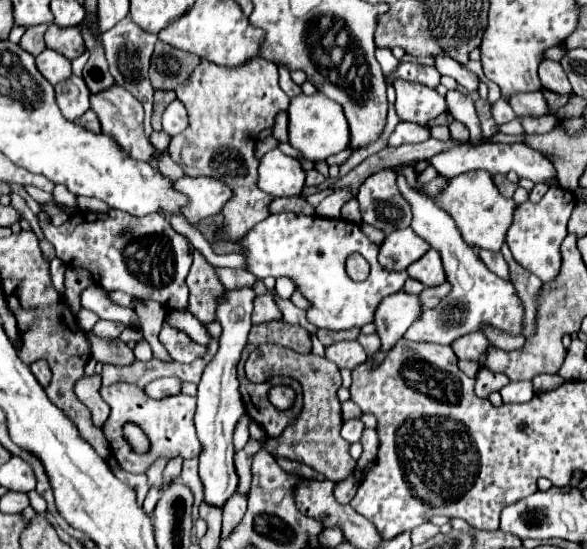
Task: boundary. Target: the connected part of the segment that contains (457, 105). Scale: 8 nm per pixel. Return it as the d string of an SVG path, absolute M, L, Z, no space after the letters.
M448 91L446 95L446 101L448 101L448 111L450 115L464 123L470 131L470 143L474 145L482 145L484 143L484 135L482 135L482 127L480 127L480 119L476 115L476 109L474 109L474 101L470 95L466 93L460 93L460 91Z

